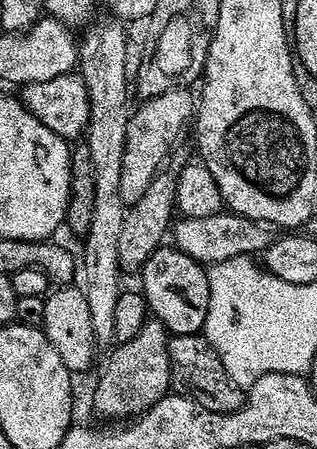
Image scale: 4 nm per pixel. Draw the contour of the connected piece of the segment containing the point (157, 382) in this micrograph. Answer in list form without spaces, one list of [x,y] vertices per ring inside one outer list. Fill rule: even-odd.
[[[149,319],[145,321],[142,331],[134,335],[134,339],[121,341],[111,350],[113,353],[108,357],[108,366],[101,371],[96,381],[96,390],[92,393],[92,405],[102,416],[135,419],[154,407],[158,399],[169,396],[172,385],[169,336],[161,321]]]

